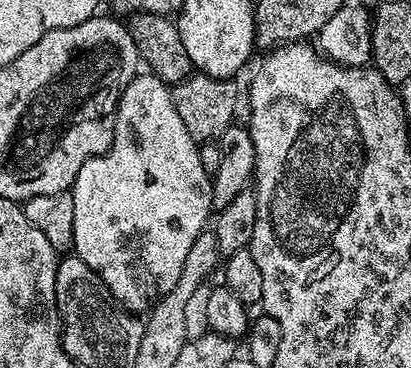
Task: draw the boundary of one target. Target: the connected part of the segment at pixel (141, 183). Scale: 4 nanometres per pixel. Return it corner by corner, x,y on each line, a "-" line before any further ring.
138,74
125,85
117,107
113,145
104,156
93,156
81,167
71,189
75,202
72,251
108,286
110,296
134,314
148,313
179,282
183,262
187,262
195,238
206,231
214,211
211,174
203,170
199,144
187,134
170,89
152,74

